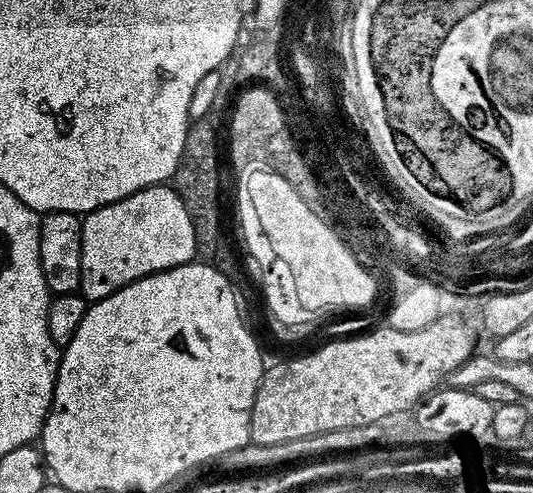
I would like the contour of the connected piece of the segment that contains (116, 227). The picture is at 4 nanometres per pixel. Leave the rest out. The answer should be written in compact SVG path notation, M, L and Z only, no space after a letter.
M168 185L147 187L83 216L79 294L89 301L105 299L135 279L181 267L197 255L194 225L179 193Z

